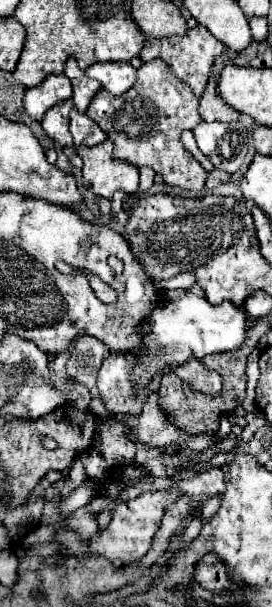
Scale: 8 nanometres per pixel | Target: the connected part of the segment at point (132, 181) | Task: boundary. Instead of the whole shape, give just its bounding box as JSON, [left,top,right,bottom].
[78,140,138,198]

